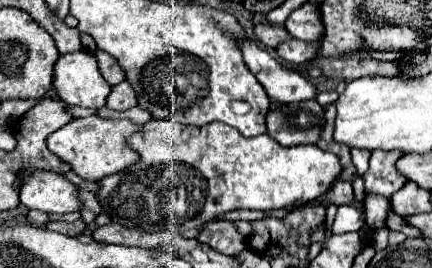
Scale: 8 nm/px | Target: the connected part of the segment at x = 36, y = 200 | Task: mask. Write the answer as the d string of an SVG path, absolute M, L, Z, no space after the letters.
M24 171L20 179L20 201L28 209L44 213L70 213L80 209L76 185L52 171Z

